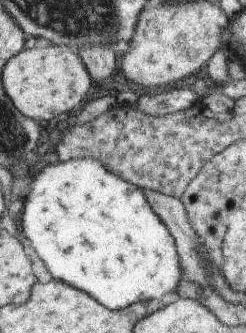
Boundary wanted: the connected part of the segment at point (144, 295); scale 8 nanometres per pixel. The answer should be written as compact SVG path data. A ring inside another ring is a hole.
M79 156L61 160L61 162L44 163L40 168L43 168L43 170L39 172L39 180L35 178L31 182L31 190L25 196L25 206L23 206L23 212L21 212L21 224L23 224L21 230L25 232L23 236L29 242L29 246L33 249L36 258L45 265L53 279L57 279L61 283L71 286L71 288L77 288L77 290L89 294L91 298L95 298L99 304L103 304L109 310L120 310L135 302L141 302L141 300L143 302L155 302L155 300L161 300L169 292L175 293L175 288L177 288L177 284L179 284L179 280L183 279L183 276L181 276L181 268L179 268L179 258L177 258L177 252L175 252L174 241L166 227L151 211L145 194L141 192L141 189L131 184L131 182L123 180L115 172L109 172L107 168L103 168L103 162L98 157Z

